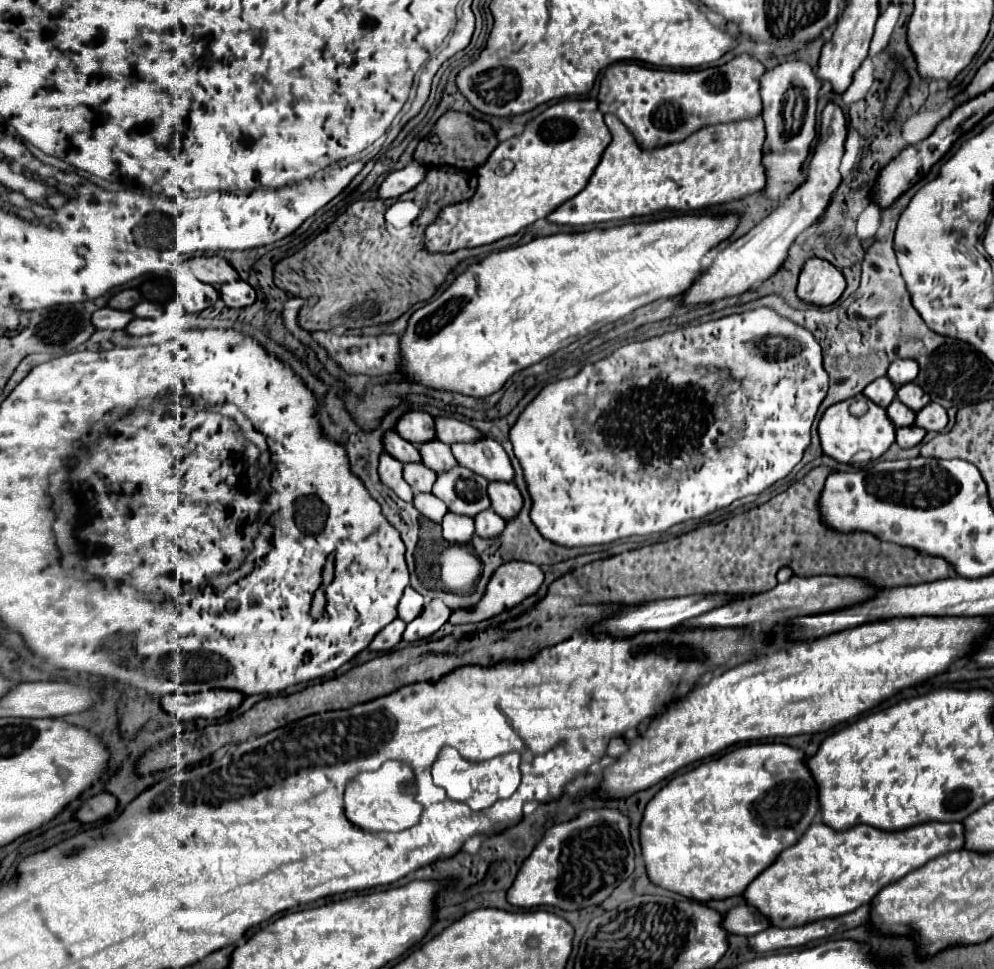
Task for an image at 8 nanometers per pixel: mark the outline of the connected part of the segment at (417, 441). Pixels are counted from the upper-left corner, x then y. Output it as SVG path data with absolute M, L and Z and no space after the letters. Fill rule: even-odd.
M409 411L399 419L397 433L413 445L423 445L435 439L435 419L423 411Z

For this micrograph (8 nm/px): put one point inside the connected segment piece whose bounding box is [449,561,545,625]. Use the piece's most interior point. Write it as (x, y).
(513, 581)

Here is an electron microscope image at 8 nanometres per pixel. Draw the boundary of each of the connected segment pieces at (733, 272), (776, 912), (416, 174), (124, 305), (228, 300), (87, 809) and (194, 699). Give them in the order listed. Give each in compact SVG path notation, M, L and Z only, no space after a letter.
M829 103L823 109L823 115L821 115L821 135L819 135L815 155L811 159L805 183L787 201L783 201L783 205L779 205L759 225L755 225L745 237L733 241L731 245L727 245L725 249L721 249L715 255L711 265L707 269L703 269L701 277L697 277L691 283L691 287L683 293L683 303L687 307L709 305L709 303L715 303L715 301L721 301L721 299L727 299L727 297L743 295L755 283L767 281L779 269L779 265L787 257L789 245L803 231L807 231L823 215L823 211L829 205L831 195L841 181L839 163L841 163L841 157L843 157L843 151L845 151L843 149L845 137L847 137L847 123L845 123L843 111L841 111L839 105Z
M813 823L807 833L789 849L785 849L775 865L769 865L747 889L745 899L747 903L753 903L765 917L769 917L771 925L781 927L795 927L803 925L807 921L817 921L823 917L839 917L843 913L831 913L831 911L845 911L851 913L859 905L871 903L873 897L887 887L889 883L899 881L907 873L923 867L927 861L955 851L963 849L965 845L965 827L963 823L921 823L913 825L901 831L881 831L871 825L855 825L847 831L835 831L825 823Z
M417 161L409 163L401 171L393 171L385 177L385 181L377 189L377 199L389 199L389 197L401 197L405 191L411 191L419 181L423 181L427 173L425 165L419 165Z
M123 289L111 297L109 307L119 311L131 311L139 301L141 301L141 293L137 289Z
M233 281L233 283L225 283L221 289L221 299L225 301L227 307L233 307L233 309L243 309L243 307L249 307L253 305L255 301L255 289L247 283L247 281Z
M101 793L85 801L83 807L75 813L75 817L83 823L93 823L93 821L109 817L115 809L117 809L117 799L111 793Z
M209 689L203 693L193 693L193 695L165 695L161 697L161 707L175 715L179 721L189 721L189 719L221 719L227 713L235 711L241 707L245 695L239 691L231 689Z

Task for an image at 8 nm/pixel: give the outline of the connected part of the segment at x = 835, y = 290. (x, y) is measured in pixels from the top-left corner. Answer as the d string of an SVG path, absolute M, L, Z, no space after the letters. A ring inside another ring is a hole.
M819 257L805 261L797 285L797 297L801 301L817 307L829 307L843 295L843 291L845 277L837 267Z

